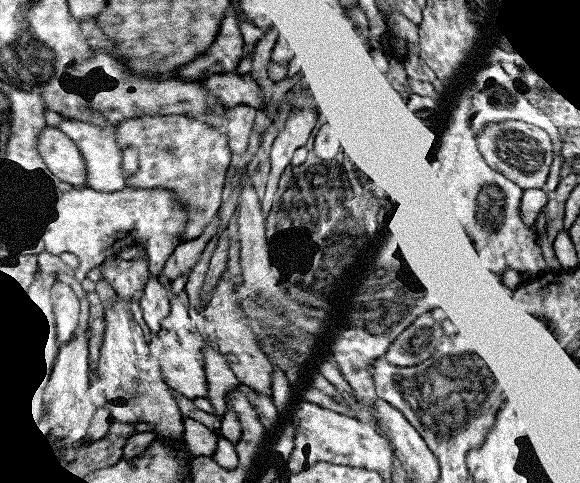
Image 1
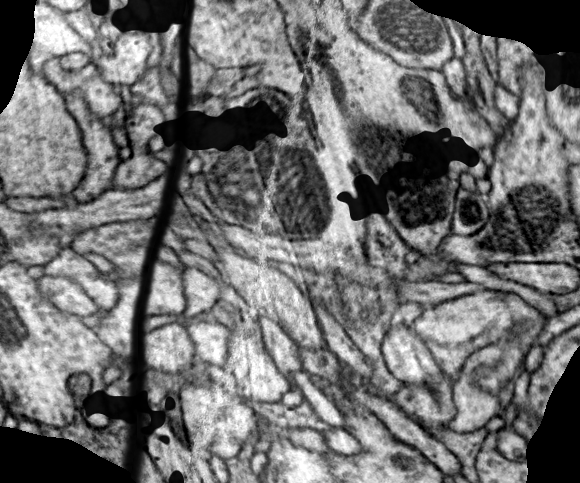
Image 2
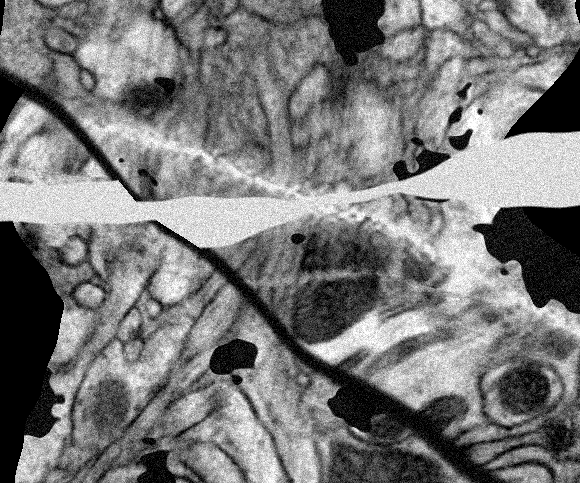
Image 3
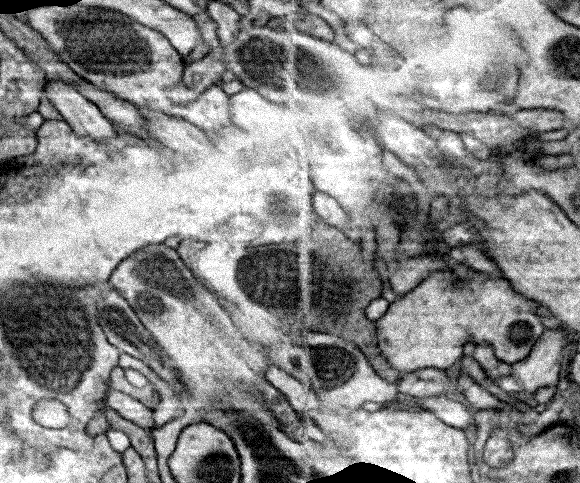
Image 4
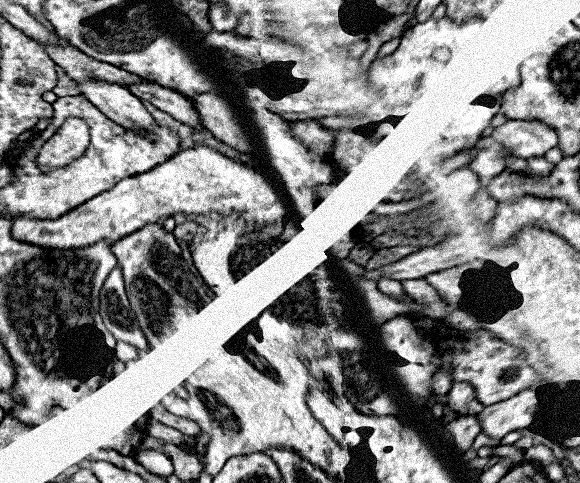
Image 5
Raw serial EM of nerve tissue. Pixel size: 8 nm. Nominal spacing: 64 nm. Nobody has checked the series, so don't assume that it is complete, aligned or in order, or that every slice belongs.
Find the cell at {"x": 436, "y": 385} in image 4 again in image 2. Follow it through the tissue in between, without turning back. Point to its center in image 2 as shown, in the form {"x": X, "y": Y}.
{"x": 221, "y": 81}

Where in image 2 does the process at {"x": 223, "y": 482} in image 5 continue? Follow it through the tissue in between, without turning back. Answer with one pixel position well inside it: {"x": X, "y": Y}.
{"x": 397, "y": 21}

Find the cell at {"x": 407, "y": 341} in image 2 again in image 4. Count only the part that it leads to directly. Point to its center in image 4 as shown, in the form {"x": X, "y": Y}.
{"x": 72, "y": 106}

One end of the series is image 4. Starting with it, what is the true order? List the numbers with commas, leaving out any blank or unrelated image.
4, 5, 3, 1, 2

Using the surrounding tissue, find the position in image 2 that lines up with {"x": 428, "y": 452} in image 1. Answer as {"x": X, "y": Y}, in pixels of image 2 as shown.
{"x": 551, "y": 265}

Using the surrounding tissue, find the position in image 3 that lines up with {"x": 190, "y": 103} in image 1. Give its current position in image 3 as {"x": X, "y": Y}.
{"x": 291, "y": 30}

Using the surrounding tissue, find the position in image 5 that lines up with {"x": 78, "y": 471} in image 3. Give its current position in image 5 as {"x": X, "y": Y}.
{"x": 48, "y": 18}

